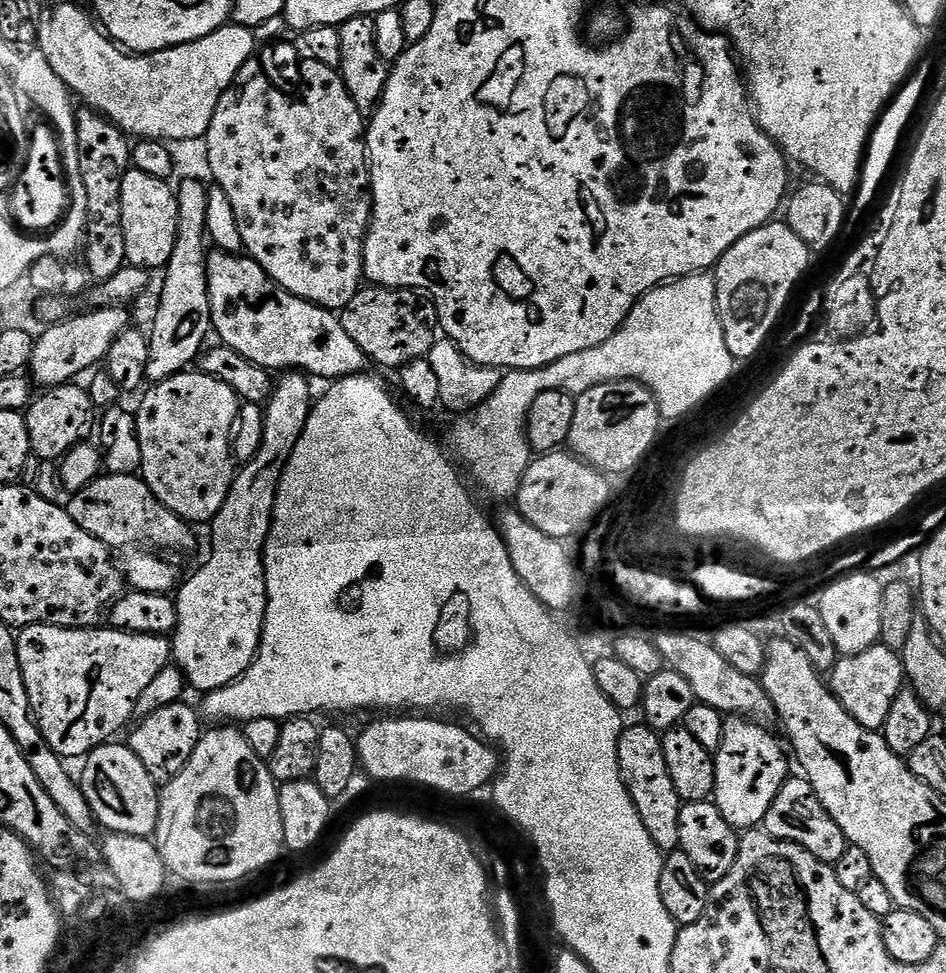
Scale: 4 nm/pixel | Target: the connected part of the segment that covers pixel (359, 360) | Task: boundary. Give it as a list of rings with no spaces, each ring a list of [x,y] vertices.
[[[209,251],[208,293],[212,307],[212,327],[225,345],[233,348],[242,358],[269,370],[299,370],[309,377],[321,376],[324,382],[335,382],[343,376],[359,376],[369,367],[370,361],[363,350],[346,334],[340,316],[335,311],[320,308],[309,300],[290,294],[266,274],[256,260],[234,252]]]

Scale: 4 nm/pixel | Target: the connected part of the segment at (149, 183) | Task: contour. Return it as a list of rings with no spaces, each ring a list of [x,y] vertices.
[[[129,167],[126,178],[122,178],[122,234],[126,234],[126,261],[134,268],[163,269],[170,262],[170,254],[174,254],[174,246],[178,238],[178,202],[176,201],[176,188],[169,181],[154,178],[154,174],[142,174],[142,170]]]

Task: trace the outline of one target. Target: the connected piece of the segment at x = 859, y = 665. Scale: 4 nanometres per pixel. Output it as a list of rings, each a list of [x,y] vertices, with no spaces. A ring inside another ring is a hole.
[[[883,642],[875,644],[862,654],[840,656],[830,673],[830,687],[838,702],[842,702],[844,709],[862,727],[873,730],[883,729],[898,694],[905,686],[904,663],[900,660],[899,651],[886,647]]]

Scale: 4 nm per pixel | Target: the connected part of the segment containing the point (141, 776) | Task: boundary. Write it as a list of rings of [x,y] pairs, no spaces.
[[[109,742],[88,753],[84,764],[84,777],[79,777],[80,789],[86,802],[92,807],[97,825],[112,834],[121,836],[151,837],[160,820],[160,793],[157,781],[138,762],[127,743]]]

